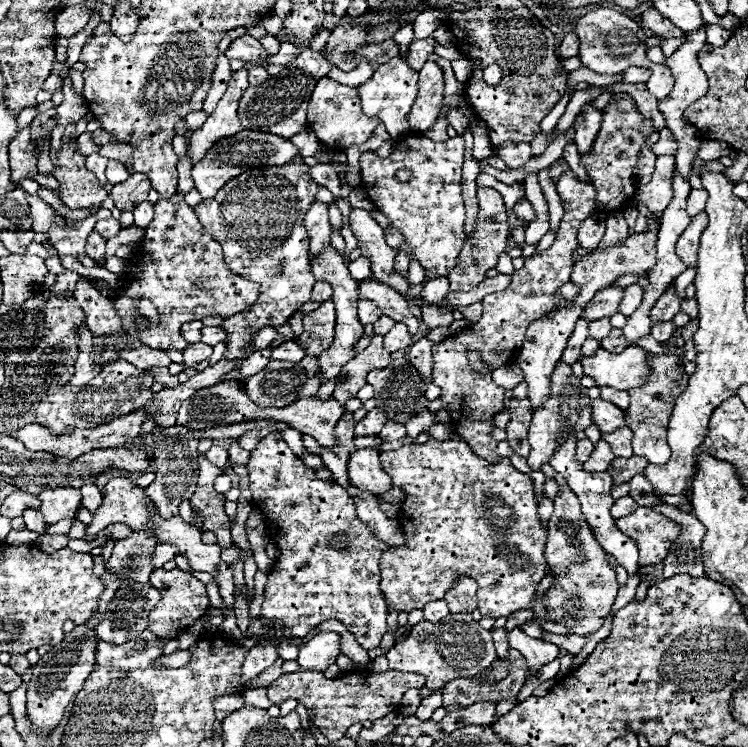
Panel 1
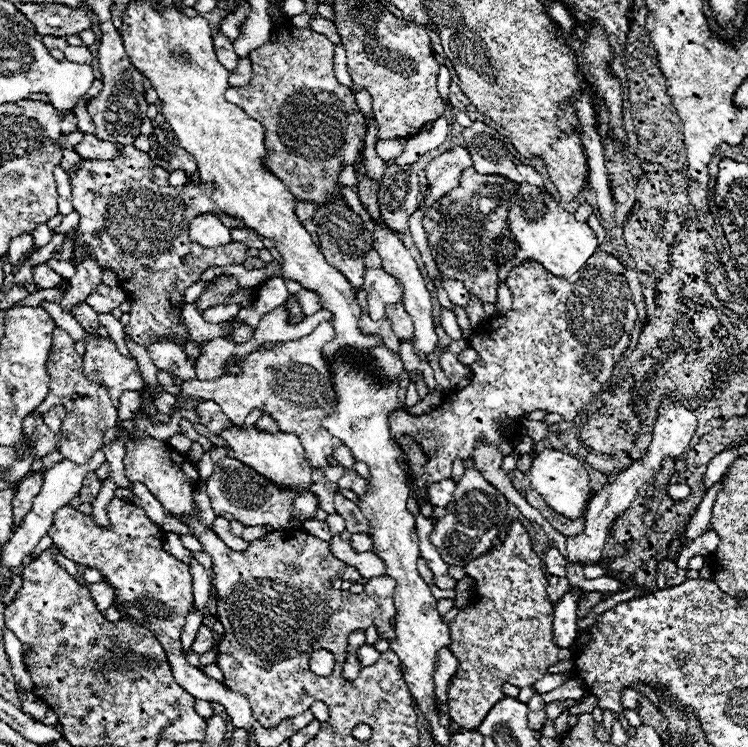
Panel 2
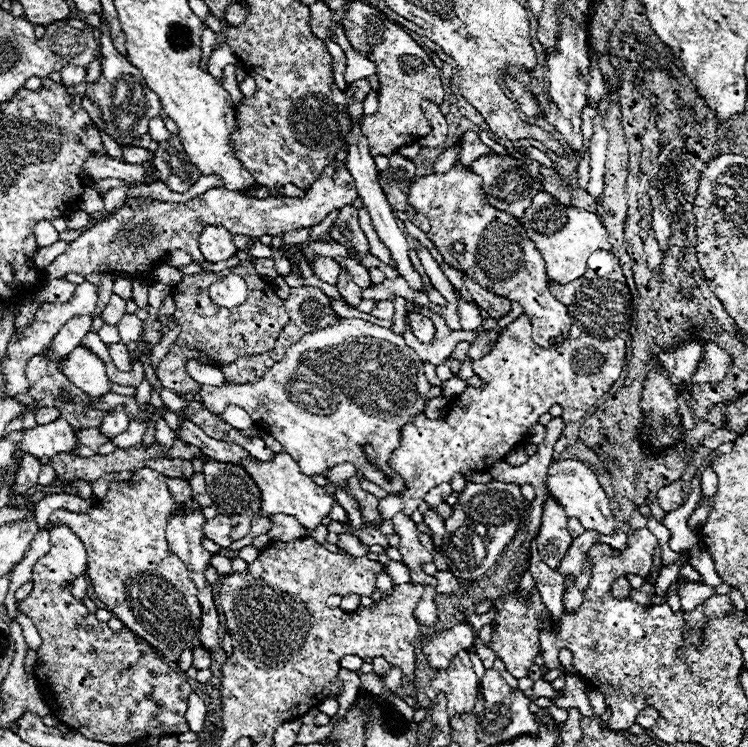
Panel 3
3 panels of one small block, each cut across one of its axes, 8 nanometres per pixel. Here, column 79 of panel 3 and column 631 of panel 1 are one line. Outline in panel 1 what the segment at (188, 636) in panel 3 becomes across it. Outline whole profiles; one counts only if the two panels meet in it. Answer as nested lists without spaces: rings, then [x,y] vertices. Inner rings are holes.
[[[638,506],[630,516],[618,518],[616,526],[636,540],[640,550],[640,566],[652,566],[664,560],[672,540],[680,534],[680,526],[648,506]]]

